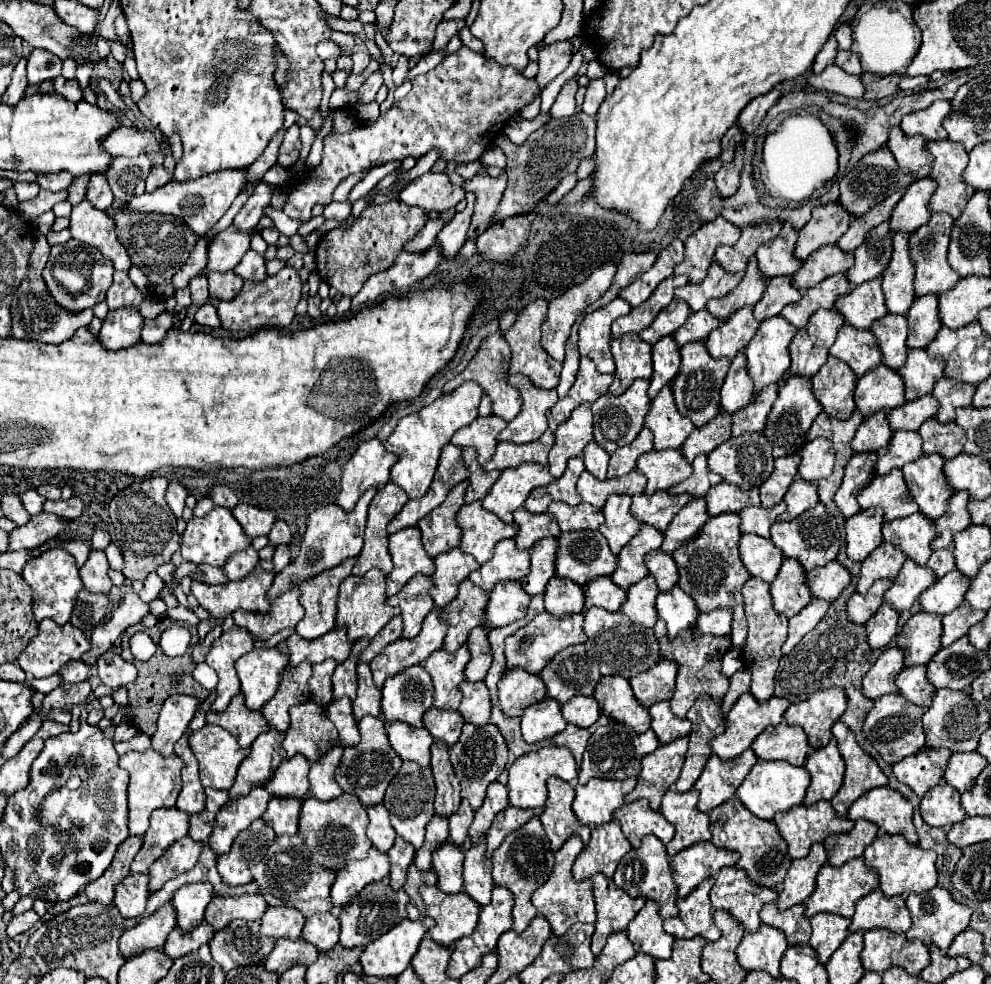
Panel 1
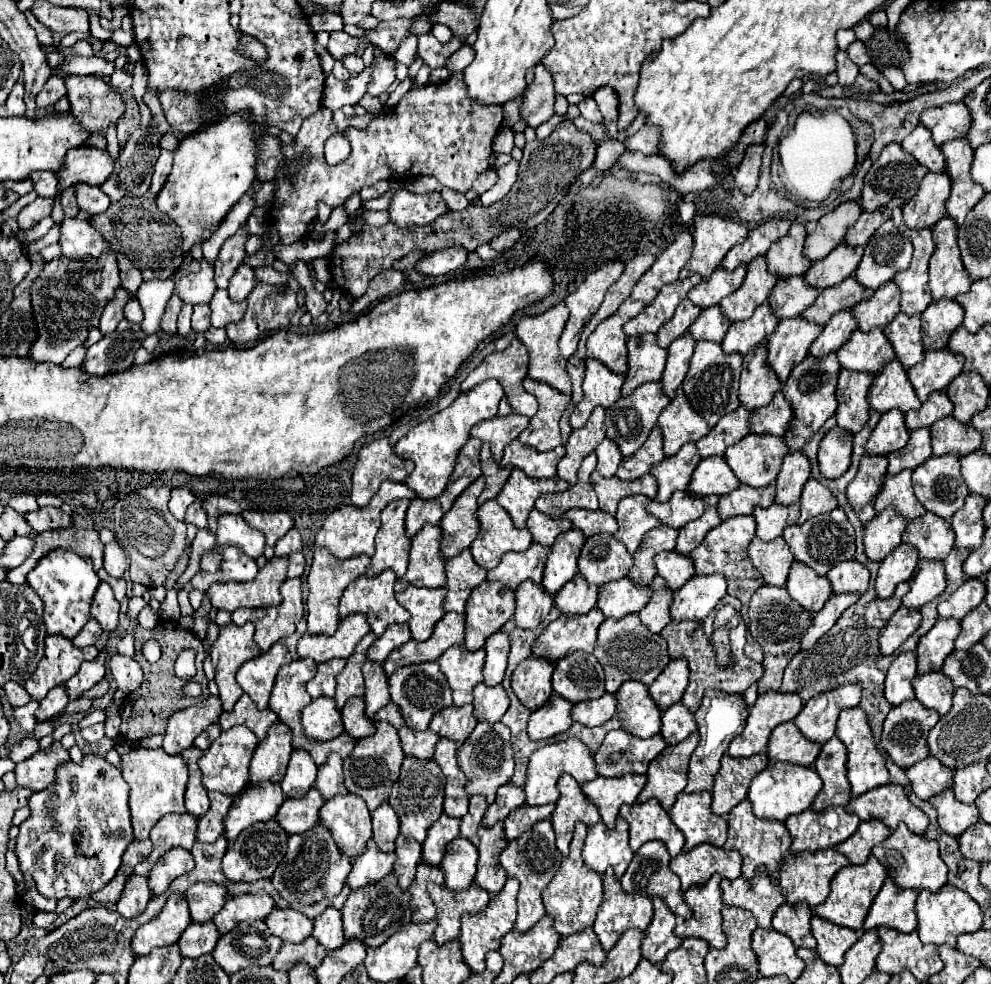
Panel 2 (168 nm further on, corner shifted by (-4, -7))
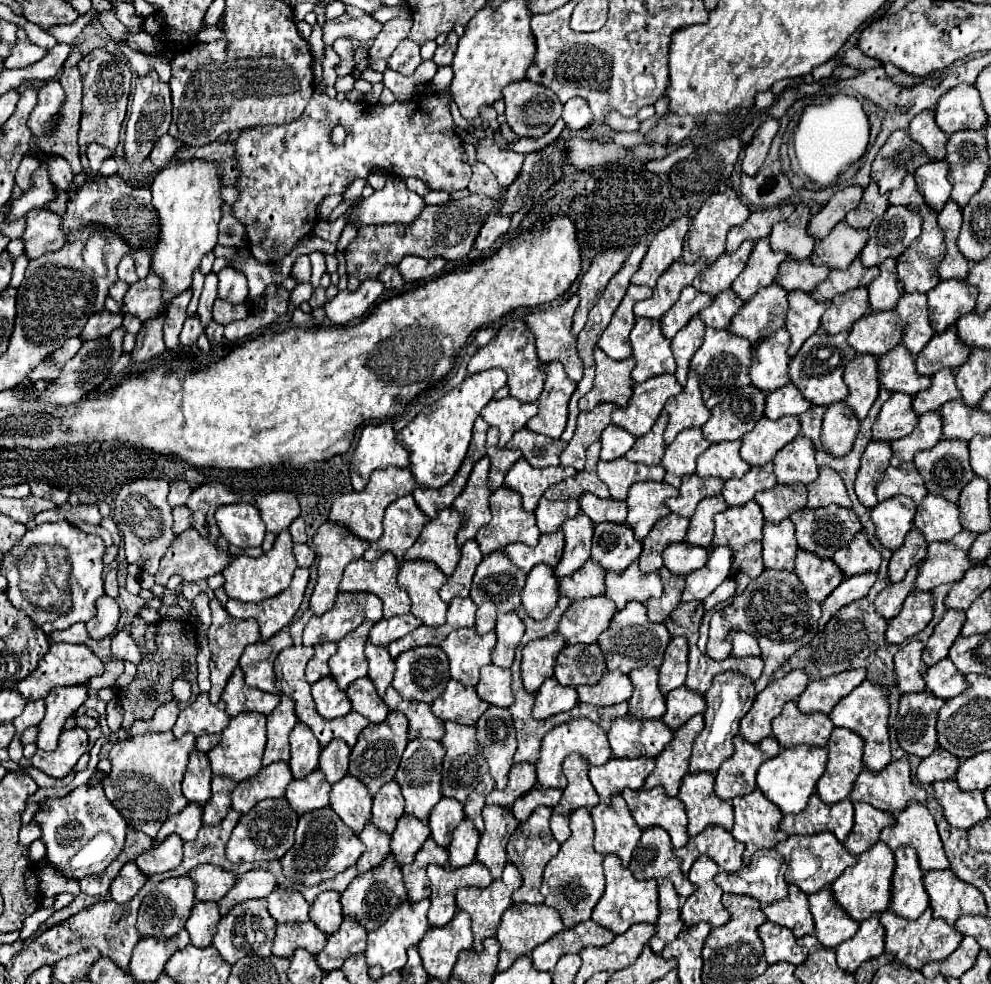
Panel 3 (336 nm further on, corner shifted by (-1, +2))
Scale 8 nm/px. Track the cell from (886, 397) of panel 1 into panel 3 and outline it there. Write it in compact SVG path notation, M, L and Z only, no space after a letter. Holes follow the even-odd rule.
M897 345L879 357L879 383L891 393L901 391L907 395L917 395L929 387L931 377L915 375L915 357L907 351L907 347Z

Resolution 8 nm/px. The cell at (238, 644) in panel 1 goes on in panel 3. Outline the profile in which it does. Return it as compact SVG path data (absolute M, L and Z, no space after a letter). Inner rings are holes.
M211 599L211 627L209 627L209 649L211 649L211 703L217 703L225 685L227 685L227 679L231 677L233 669L239 665L239 657L243 653L243 649L255 641L259 641L259 627L255 623L255 619L245 619L245 621L237 621L233 619L225 609L223 605L217 601L217 599Z

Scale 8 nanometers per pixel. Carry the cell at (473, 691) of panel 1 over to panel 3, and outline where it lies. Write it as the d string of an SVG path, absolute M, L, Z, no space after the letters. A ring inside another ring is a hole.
M495 665L483 667L481 679L477 683L477 693L491 705L509 707L515 701L515 695L511 691L511 671Z

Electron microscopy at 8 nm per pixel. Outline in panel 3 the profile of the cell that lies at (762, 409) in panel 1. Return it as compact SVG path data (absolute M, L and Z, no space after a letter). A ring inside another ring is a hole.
M787 383L787 385L767 393L765 417L781 419L785 415L801 415L809 407L811 407L811 403L807 403L807 399L801 395L801 391L793 383Z

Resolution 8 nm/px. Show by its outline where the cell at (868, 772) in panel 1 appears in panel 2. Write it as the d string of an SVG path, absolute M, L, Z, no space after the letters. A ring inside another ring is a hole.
M858 706L840 712L836 736L842 740L842 744L848 750L846 766L848 766L848 780L850 780L850 786L852 786L852 796L860 796L860 794L866 794L872 788L878 788L882 784L890 784L890 774L884 766L882 754L874 746L874 738L872 738L872 730L866 722L866 714Z

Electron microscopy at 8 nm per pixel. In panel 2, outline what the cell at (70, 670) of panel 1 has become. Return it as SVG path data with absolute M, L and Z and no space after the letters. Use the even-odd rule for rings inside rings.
M58 684L58 688L52 688L46 698L40 702L40 710L36 712L38 720L48 720L54 714L60 714L68 704L68 696L66 696L66 684Z

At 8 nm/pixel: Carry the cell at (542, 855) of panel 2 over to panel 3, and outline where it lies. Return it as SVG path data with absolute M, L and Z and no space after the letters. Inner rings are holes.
M537 807L533 815L517 827L517 831L511 835L509 845L507 845L507 857L509 861L515 863L519 873L523 875L523 885L513 893L513 903L543 903L543 895L539 893L541 887L541 875L549 859L559 851L559 843L555 841L551 829L549 829L549 819L551 819L551 807Z

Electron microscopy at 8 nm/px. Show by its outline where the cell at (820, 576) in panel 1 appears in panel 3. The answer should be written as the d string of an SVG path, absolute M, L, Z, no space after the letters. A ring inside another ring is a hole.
M859 531L859 535L855 535L855 539L847 543L847 547L835 551L833 561L841 567L845 577L853 577L863 571L877 571L883 557L877 549L873 549L867 533Z

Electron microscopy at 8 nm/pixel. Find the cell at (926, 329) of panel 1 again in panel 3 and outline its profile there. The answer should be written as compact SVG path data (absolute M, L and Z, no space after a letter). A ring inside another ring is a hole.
M941 281L927 293L929 297L929 319L935 333L943 333L955 325L961 315L975 309L975 287L967 287L965 281Z

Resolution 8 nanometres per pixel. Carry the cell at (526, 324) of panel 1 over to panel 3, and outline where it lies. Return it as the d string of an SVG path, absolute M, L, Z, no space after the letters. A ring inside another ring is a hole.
M573 295L567 301L563 301L561 305L555 305L555 307L543 309L543 311L535 311L535 313L531 313L531 315L525 317L525 323L527 323L529 331L535 335L539 359L545 361L545 363L561 361L565 365L567 375L569 375L571 381L583 379L583 363L579 359L579 353L577 353L577 337L573 337L573 333L571 333L573 313L575 313L577 305L579 305L579 297Z

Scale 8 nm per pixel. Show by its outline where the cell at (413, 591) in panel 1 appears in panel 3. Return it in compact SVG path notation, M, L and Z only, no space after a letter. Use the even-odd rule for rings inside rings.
M427 561L403 563L399 571L397 583L407 589L413 601L411 613L423 619L423 623L429 627L439 627L445 623L447 603L439 597L439 589L445 585L445 581L447 577L443 571Z

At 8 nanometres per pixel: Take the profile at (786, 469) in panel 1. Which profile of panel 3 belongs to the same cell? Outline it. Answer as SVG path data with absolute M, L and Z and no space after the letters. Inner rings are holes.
M797 435L787 447L783 447L775 459L775 477L777 483L793 485L793 483L811 483L819 475L819 467L815 463L815 445L811 439Z

